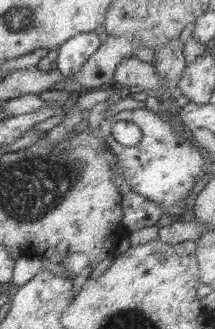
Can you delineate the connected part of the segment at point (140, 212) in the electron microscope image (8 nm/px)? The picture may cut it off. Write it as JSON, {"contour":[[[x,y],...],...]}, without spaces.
{"contour":[[[130,191],[122,194],[121,206],[122,226],[128,233],[156,225],[164,214],[161,205]]]}

